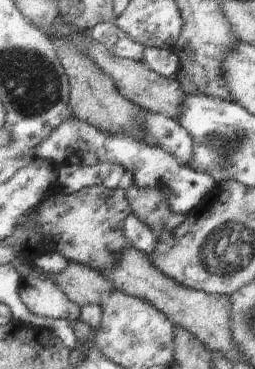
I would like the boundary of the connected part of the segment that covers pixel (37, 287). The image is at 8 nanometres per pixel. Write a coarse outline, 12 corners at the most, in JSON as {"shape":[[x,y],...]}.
{"shape":[[37,268],[19,298],[36,315],[79,320],[80,306]]}

